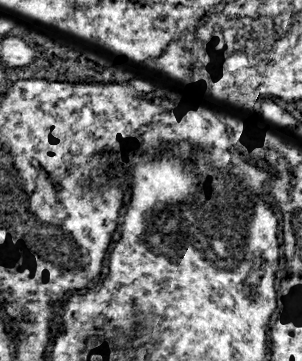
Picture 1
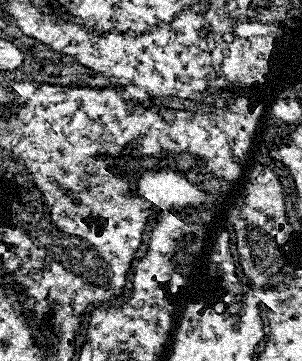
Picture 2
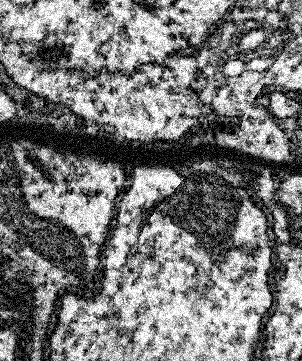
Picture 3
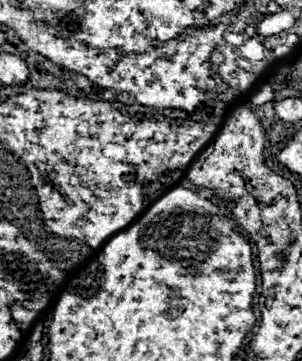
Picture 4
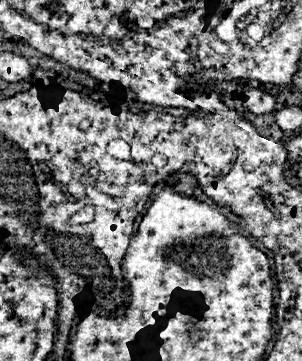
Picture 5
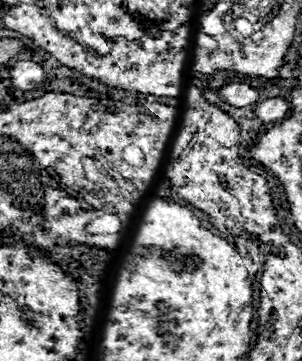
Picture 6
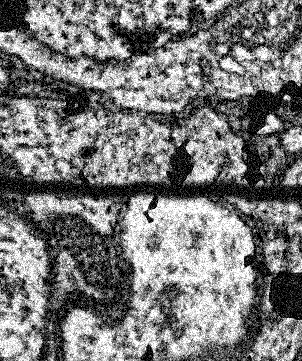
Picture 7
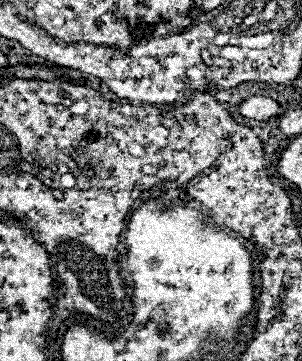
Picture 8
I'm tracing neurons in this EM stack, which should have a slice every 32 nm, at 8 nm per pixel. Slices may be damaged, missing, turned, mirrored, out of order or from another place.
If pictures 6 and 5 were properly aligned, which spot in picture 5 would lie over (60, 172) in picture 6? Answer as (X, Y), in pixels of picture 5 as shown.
(51, 165)

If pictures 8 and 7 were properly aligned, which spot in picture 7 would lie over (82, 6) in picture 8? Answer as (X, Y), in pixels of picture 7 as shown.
(81, 21)

